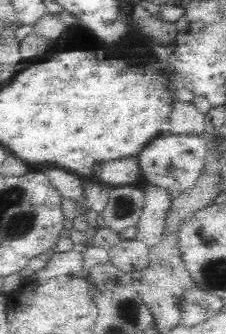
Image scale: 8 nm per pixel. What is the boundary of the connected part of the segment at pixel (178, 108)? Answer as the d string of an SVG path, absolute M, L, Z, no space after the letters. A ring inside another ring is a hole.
M177 101L174 106L168 121L169 134L200 137L210 129L209 118L199 113L193 103Z

